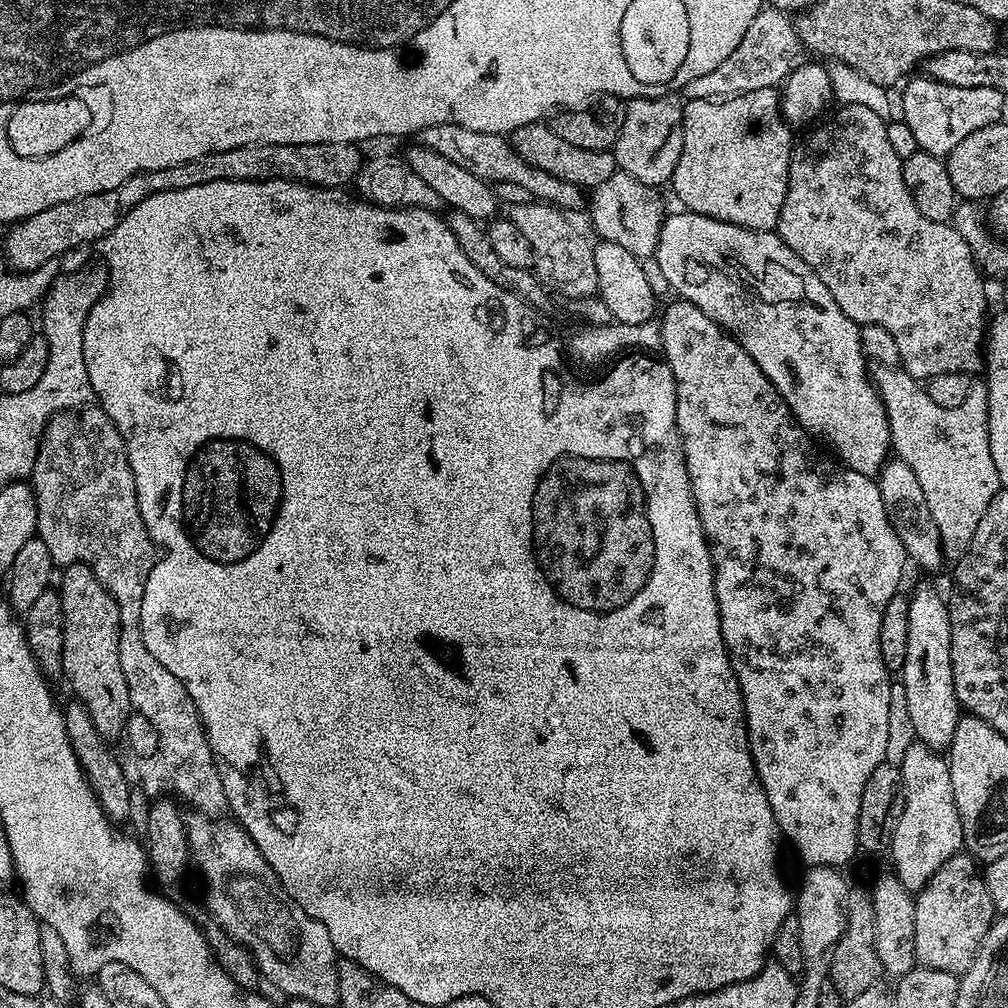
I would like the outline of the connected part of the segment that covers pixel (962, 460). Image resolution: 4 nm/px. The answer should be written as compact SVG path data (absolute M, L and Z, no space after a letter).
M877 364L871 369L870 379L876 385L888 415L891 451L906 462L910 470L914 470L914 478L918 478L922 494L926 494L926 506L930 506L930 514L938 526L940 541L944 543L944 555L949 561L959 562L974 538L974 530L978 530L978 522L982 522L982 514L986 514L986 506L990 506L990 498L994 498L994 494L1002 488L998 470L994 470L994 458L990 455L987 383L983 379L973 379L966 402L962 402L962 406L954 406L954 410L946 410L946 406L938 406L932 401L930 394L926 394L924 384L905 372L903 367Z

